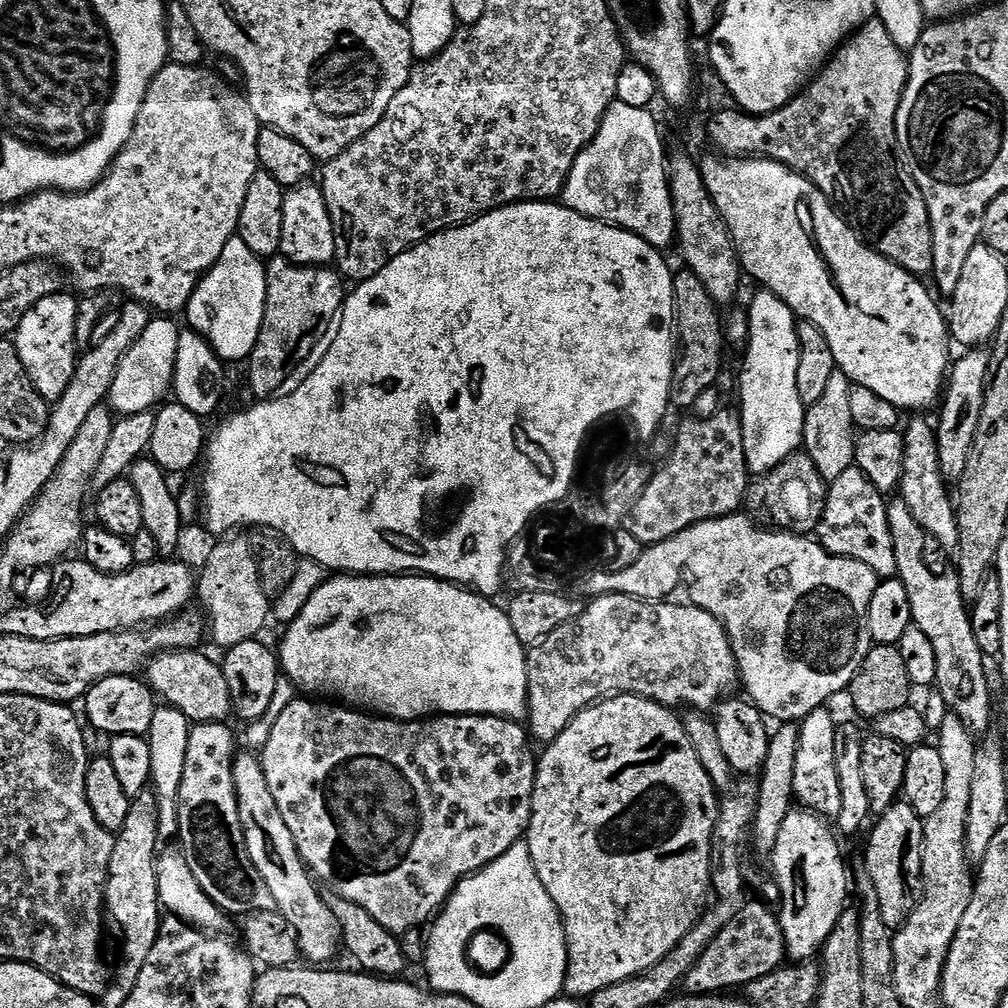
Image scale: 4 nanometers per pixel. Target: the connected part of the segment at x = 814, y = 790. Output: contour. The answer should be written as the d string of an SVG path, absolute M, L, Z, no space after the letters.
M827 707L814 710L799 721L800 745L798 762L794 762L794 797L801 805L815 810L825 818L835 818L842 810L842 786L838 786L836 765L836 729L838 720L828 713Z

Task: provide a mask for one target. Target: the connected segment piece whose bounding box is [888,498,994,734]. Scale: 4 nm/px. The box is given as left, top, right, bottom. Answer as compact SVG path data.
M899 498L888 500L890 538L894 538L894 562L896 576L910 594L910 614L915 628L922 630L934 646L934 658L938 658L938 674L935 691L944 697L951 715L957 716L974 734L981 734L994 724L994 700L988 689L988 672L984 669L986 657L974 639L974 626L970 604L960 593L960 577L955 571L939 572L928 561L930 538L918 524L918 518L910 512L910 506Z

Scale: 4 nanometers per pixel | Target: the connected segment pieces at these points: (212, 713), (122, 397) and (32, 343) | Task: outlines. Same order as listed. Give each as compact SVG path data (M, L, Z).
M204 650L186 652L163 652L151 660L146 669L146 683L153 693L165 705L181 711L191 722L198 724L215 724L227 721L233 715L230 686L226 686L226 674L219 663L216 664L204 653Z
M149 319L142 338L138 338L138 342L134 342L134 346L130 346L130 350L122 358L122 362L114 374L112 389L108 391L108 400L111 407L121 417L151 412L165 399L163 396L167 392L169 395L172 388L172 379L176 373L178 338L182 331L181 325L176 325L172 320L175 319Z
M61 290L42 298L42 302L38 302L24 315L14 333L18 358L22 358L22 366L26 366L30 382L34 382L38 394L42 394L42 398L49 402L62 398L66 386L70 386L70 378L74 378L76 373L78 300L77 297L67 296L66 293L67 291Z

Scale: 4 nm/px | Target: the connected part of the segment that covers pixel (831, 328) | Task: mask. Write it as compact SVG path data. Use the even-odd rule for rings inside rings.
M727 154L711 155L706 157L705 160L701 159L699 161L700 170L703 172L704 181L710 190L710 198L714 202L714 206L718 206L718 210L734 238L736 251L740 254L741 269L747 275L749 272L760 283L760 286L763 286L767 291L772 292L778 298L782 298L782 302L786 302L786 306L790 306L790 310L795 312L800 320L814 322L814 326L818 326L818 330L822 330L822 334L826 334L826 342L830 342L830 350L834 354L837 369L846 373L853 384L861 384L870 390L874 390L874 394L886 398L886 402L890 402L901 410L907 410L907 408L928 410L924 408L930 407L932 403L935 405L941 399L946 387L946 377L950 371L950 355L948 356L950 324L945 313L943 316L940 313L939 306L936 305L937 297L935 295L932 297L928 293L928 288L924 285L927 283L921 277L913 276L904 268L899 268L894 261L887 260L881 252L865 243L858 235L857 229L837 211L833 201L825 196L822 190L818 190L807 176L802 176L799 172L793 172L786 165L767 158L741 158Z

